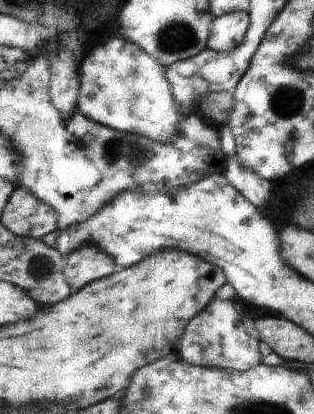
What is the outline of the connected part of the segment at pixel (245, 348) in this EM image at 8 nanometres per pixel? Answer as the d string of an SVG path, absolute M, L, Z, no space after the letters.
M216 297L211 305L188 325L178 352L184 360L196 366L248 372L262 365L264 354L260 348L261 340L251 336L243 326L236 302L233 299Z

